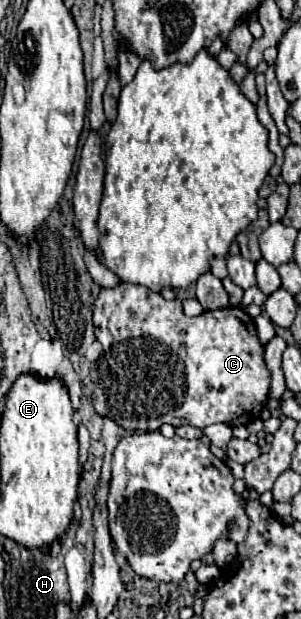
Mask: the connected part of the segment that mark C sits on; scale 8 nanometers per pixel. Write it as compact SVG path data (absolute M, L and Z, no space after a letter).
M118 283L112 289L100 289L100 295L92 307L92 315L94 315L96 339L104 347L104 355L98 359L98 383L96 383L98 387L94 389L94 397L92 397L94 409L100 417L114 419L122 429L126 429L126 431L158 431L164 423L170 423L174 427L188 423L198 429L206 429L212 423L226 423L230 427L240 427L240 425L248 425L250 421L258 419L262 409L266 407L268 391L270 391L270 373L266 371L266 365L262 359L264 347L258 341L254 319L244 309L226 307L226 309L218 309L218 311L204 311L198 317L188 317L188 315L184 315L182 303L178 299L166 301L160 293L154 293L148 287L134 287L134 285Z

